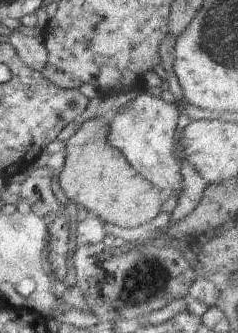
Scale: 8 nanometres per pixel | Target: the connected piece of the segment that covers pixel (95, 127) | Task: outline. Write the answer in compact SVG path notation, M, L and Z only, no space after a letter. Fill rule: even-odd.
M107 118L86 120L66 141L65 164L59 174L59 183L70 203L82 203L90 215L124 229L138 225L145 227L161 213L167 195L140 176L125 155L109 144Z

